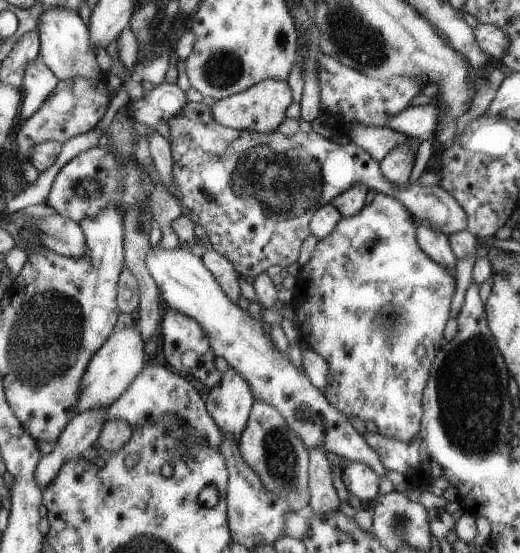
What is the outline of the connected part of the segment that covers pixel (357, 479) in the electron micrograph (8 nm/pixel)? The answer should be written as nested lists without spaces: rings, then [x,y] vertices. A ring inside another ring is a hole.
[[[352,461],[342,471],[342,481],[348,493],[358,497],[362,503],[372,501],[379,494],[382,478],[365,463]]]

